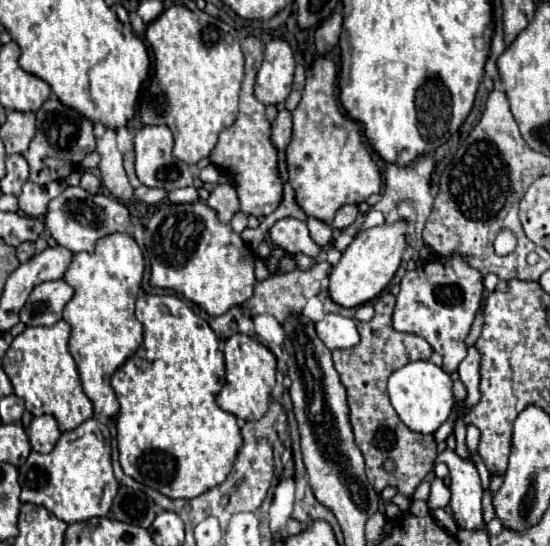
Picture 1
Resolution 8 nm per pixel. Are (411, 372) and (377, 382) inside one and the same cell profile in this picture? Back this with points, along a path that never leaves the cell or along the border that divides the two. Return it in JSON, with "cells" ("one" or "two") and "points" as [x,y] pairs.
{"cells":"two","points":[[430,360],[406,363],[404,367],[396,369],[388,379],[390,403],[396,410],[398,417],[408,426],[408,429],[411,429]]}

